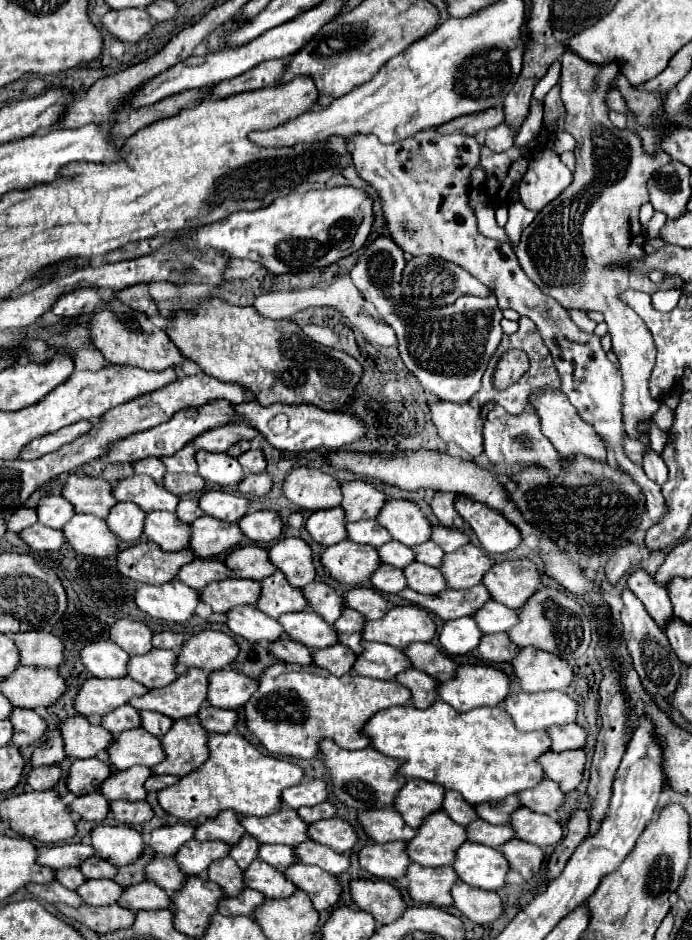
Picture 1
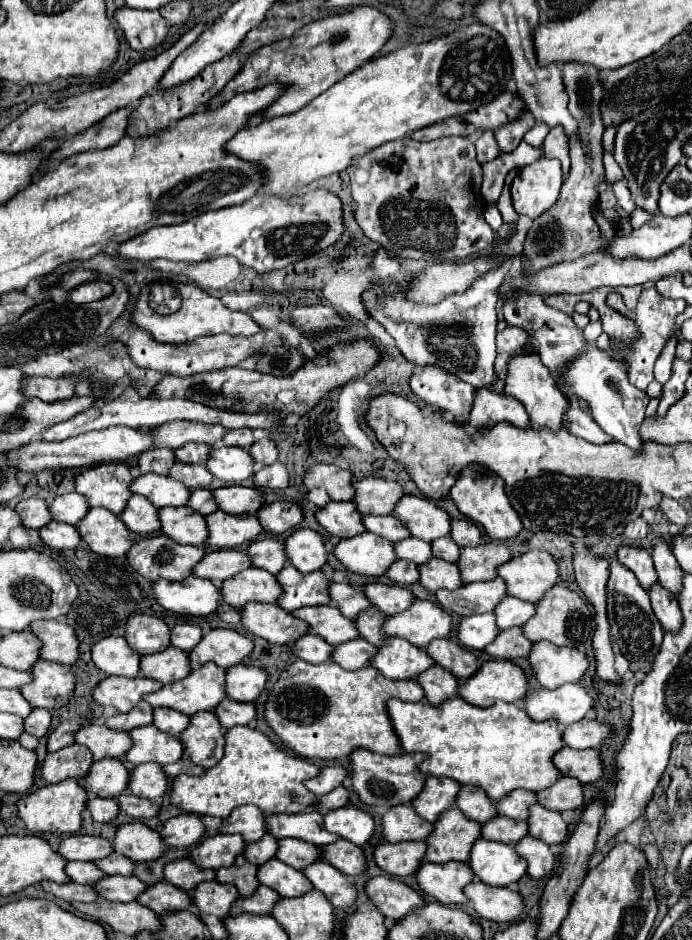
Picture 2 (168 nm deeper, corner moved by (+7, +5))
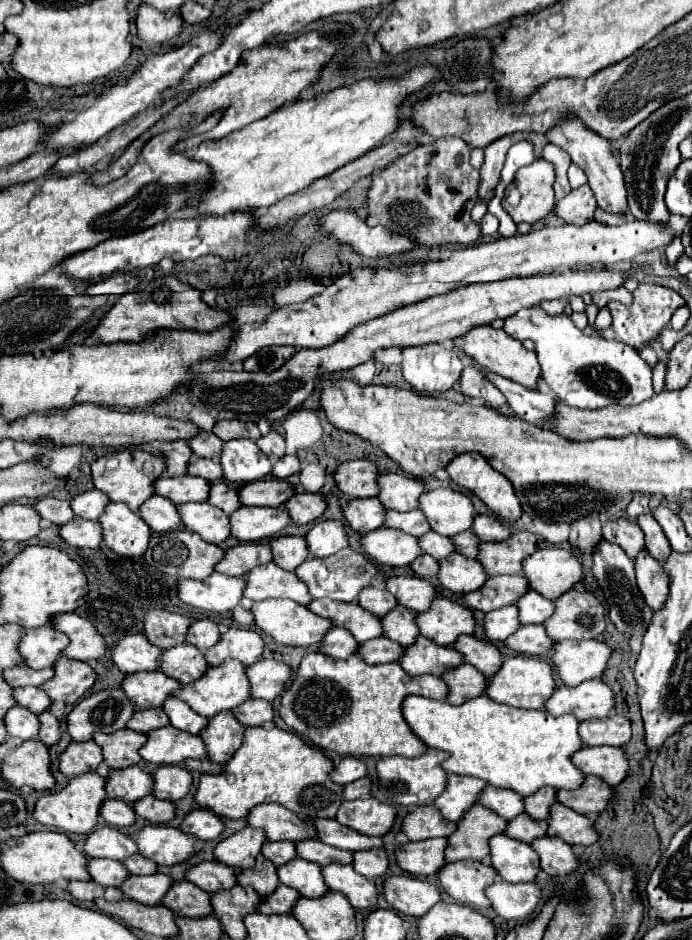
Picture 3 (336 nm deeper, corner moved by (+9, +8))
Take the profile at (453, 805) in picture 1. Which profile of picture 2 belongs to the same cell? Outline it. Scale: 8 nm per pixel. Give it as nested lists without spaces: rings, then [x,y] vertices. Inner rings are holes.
[[[465,786],[465,790],[461,790],[461,798],[457,798],[457,808],[477,822],[489,822],[499,816],[497,802],[479,786]]]

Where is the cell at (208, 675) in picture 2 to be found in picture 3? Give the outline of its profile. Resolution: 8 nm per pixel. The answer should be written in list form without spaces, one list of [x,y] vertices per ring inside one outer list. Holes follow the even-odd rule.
[[[225,659],[221,665],[209,667],[195,683],[187,683],[179,691],[175,691],[175,697],[187,701],[189,707],[203,717],[213,717],[219,711],[233,709],[249,699],[249,683],[245,677],[245,667],[237,659]]]

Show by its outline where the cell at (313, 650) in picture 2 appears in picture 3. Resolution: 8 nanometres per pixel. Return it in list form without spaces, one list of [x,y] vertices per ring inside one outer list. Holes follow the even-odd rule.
[[[331,627],[331,631],[327,631],[323,637],[323,643],[319,643],[319,651],[333,659],[347,659],[349,655],[357,653],[357,647],[359,643],[353,639],[353,635],[339,627]]]

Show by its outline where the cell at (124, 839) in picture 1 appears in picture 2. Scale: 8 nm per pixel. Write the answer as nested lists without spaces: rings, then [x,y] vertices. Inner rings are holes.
[[[141,822],[119,826],[113,846],[115,852],[131,858],[133,862],[157,860],[167,852],[167,844],[163,842],[161,834]]]

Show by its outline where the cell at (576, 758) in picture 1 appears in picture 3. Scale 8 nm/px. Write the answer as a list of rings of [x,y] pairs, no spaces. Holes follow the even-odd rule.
[[[583,747],[571,761],[575,761],[585,775],[597,775],[607,781],[607,785],[621,783],[629,769],[625,751],[619,747]]]

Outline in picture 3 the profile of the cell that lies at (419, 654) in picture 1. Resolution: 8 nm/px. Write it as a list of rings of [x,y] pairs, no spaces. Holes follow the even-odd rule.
[[[461,635],[451,647],[463,655],[463,663],[473,665],[485,677],[495,675],[503,663],[501,653],[491,643],[479,641],[471,635]]]

